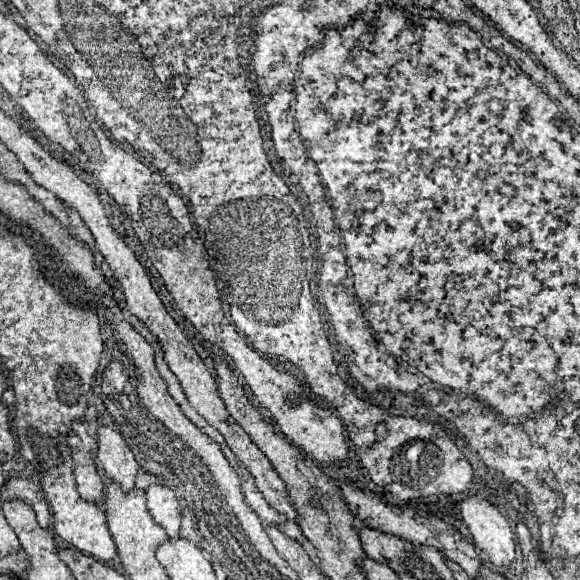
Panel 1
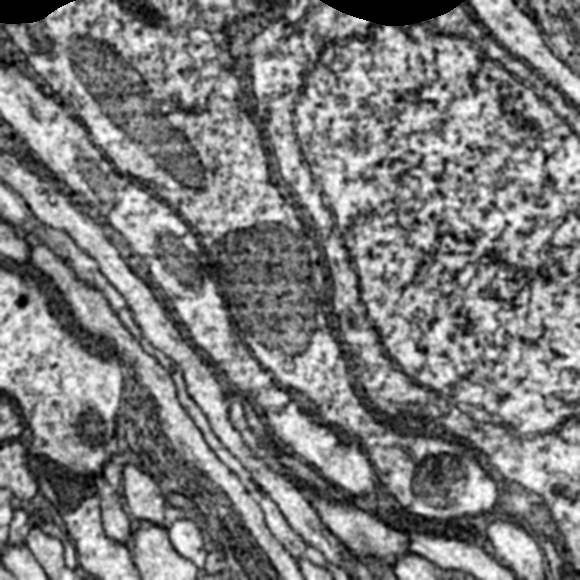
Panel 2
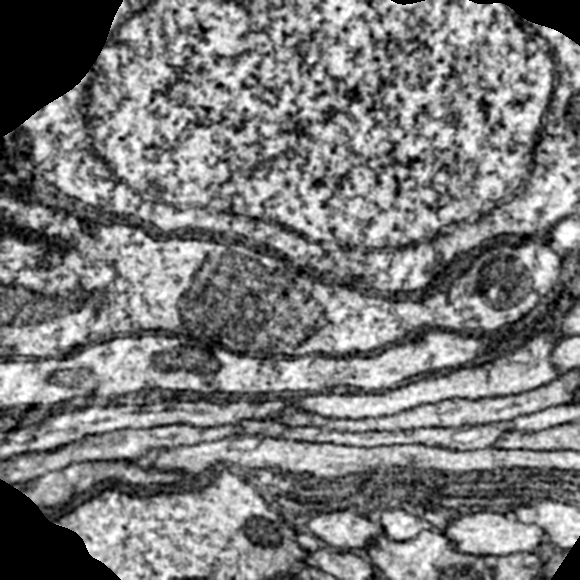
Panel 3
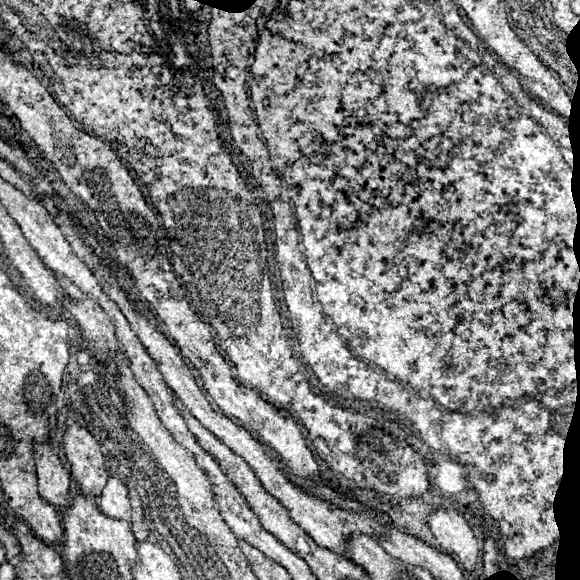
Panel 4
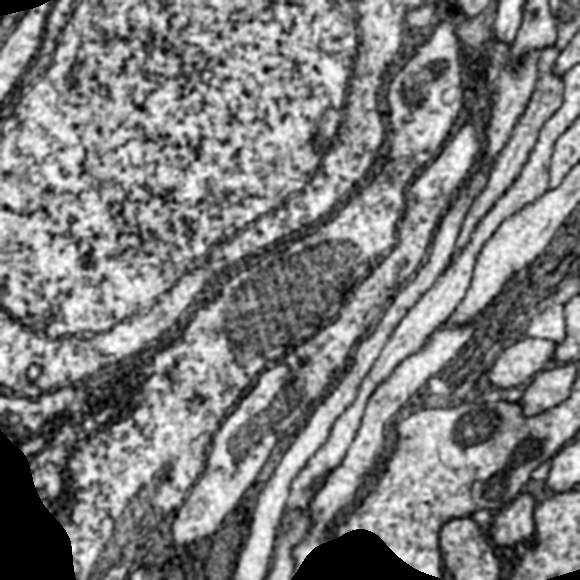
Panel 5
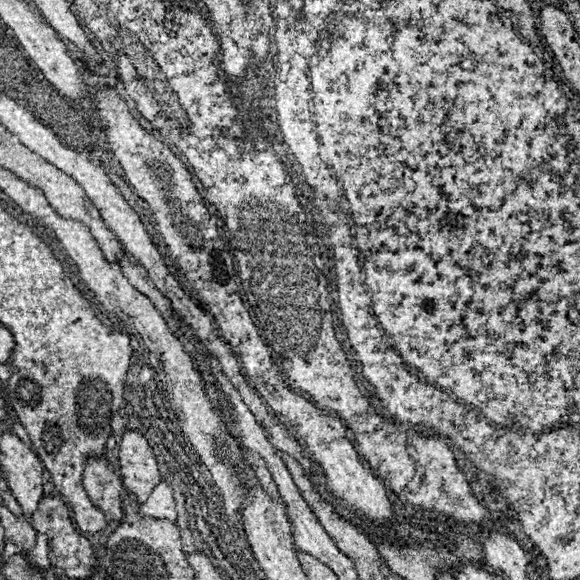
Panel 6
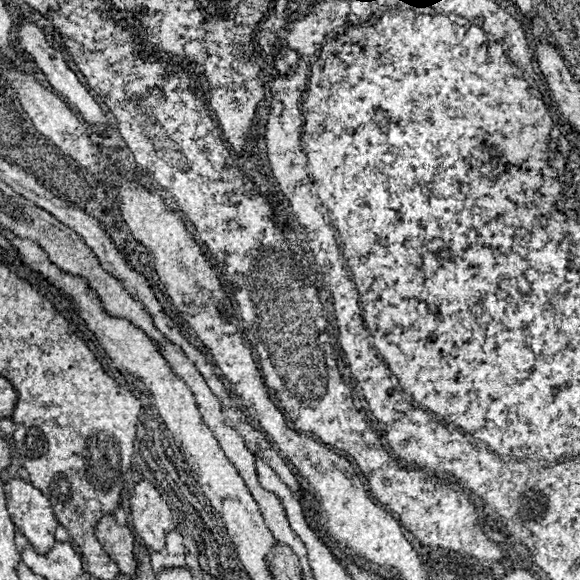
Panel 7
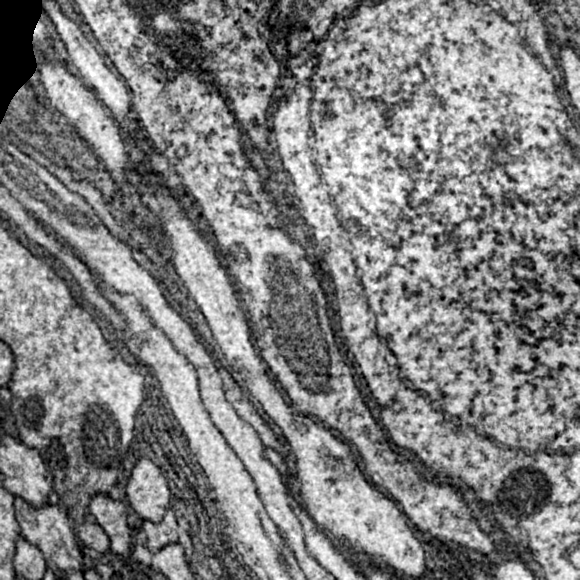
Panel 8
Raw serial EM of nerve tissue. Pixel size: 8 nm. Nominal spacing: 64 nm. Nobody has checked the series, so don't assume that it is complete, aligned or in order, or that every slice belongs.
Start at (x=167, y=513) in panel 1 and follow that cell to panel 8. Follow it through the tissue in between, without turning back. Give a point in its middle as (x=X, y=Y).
(x=159, y=535)

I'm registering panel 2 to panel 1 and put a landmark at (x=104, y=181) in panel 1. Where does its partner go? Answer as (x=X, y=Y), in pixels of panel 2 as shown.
(x=114, y=214)

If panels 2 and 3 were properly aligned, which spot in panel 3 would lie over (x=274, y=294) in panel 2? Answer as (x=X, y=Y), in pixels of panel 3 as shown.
(x=256, y=303)

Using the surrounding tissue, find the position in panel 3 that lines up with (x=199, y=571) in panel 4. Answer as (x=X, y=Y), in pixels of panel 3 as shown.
(x=510, y=497)

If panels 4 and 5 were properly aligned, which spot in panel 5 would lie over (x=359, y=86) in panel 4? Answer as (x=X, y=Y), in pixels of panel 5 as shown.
(x=76, y=219)

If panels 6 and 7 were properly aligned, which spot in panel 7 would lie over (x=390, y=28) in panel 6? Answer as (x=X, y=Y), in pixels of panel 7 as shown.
(x=380, y=62)

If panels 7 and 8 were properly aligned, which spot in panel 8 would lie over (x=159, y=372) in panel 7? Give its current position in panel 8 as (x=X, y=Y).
(x=161, y=345)

